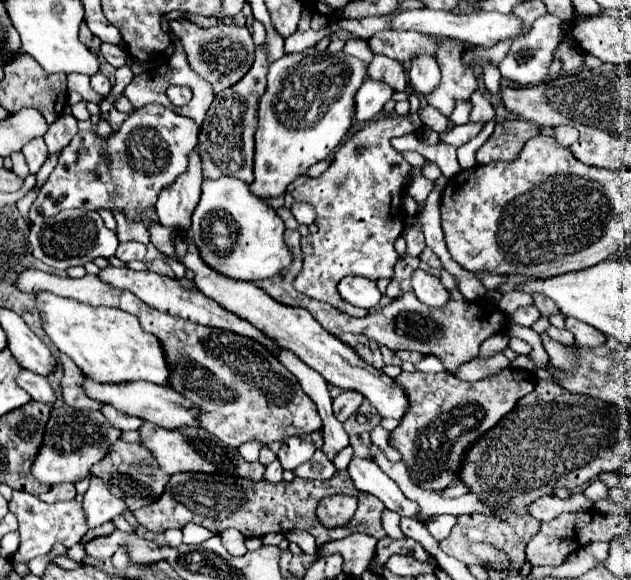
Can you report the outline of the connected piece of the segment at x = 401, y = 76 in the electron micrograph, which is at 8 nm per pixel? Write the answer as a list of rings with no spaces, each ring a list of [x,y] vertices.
[[[375,56],[367,68],[371,80],[377,82],[385,82],[393,88],[393,92],[405,92],[407,80],[405,80],[405,72],[403,66],[387,56]]]

